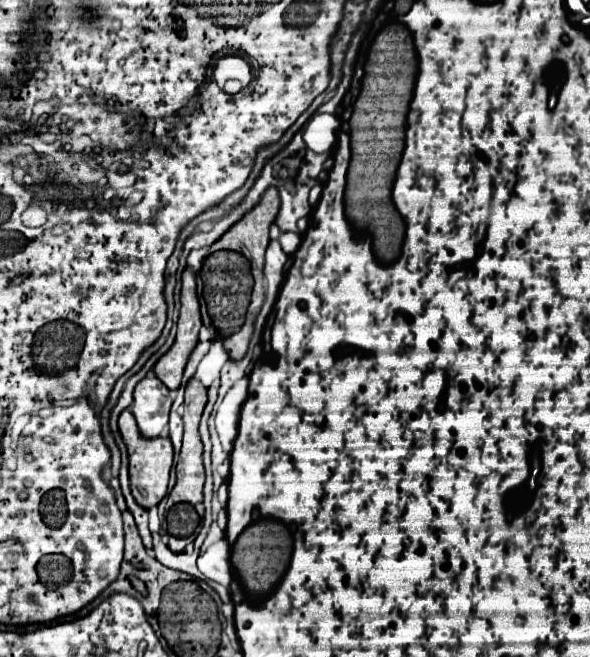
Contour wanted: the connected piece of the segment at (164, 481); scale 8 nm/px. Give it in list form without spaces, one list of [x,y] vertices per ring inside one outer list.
[[[128,409],[122,411],[120,419],[118,419],[118,425],[120,425],[120,433],[126,441],[126,447],[128,447],[128,455],[130,455],[130,469],[136,471],[136,477],[132,481],[132,487],[138,491],[144,491],[144,495],[138,491],[138,503],[144,507],[144,509],[150,509],[154,505],[160,503],[160,499],[166,495],[168,491],[168,473],[170,473],[170,467],[172,467],[172,459],[174,459],[174,447],[172,447],[172,441],[170,437],[160,437],[160,439],[142,439],[140,431],[138,431],[138,425],[134,423],[134,415],[130,415]]]

